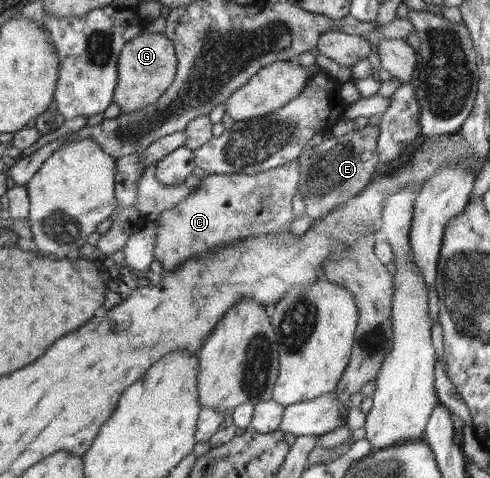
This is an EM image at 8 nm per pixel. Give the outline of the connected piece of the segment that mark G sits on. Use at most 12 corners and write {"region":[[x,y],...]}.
{"region":[[164,34],[121,50],[113,102],[122,113],[157,101],[177,56]]}

